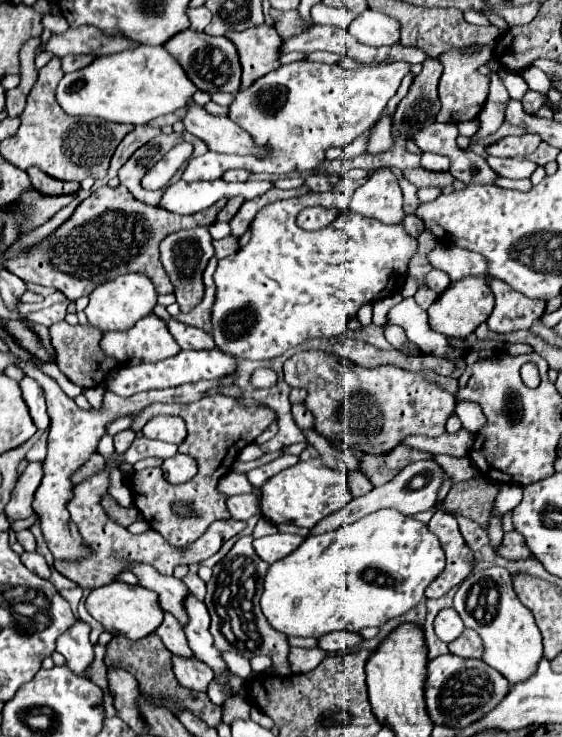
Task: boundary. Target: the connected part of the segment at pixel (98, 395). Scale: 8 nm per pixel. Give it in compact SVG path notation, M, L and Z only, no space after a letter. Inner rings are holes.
M101 386L93 387L93 389L83 389L83 395L87 397L87 401L91 403L91 407L101 407L101 401L103 401L103 393L105 389Z

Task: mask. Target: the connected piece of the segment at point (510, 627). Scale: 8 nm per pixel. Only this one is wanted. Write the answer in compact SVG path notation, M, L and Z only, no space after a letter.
M489 567L481 569L477 573L471 573L457 589L453 599L453 609L461 615L465 627L475 629L485 647L483 661L491 667L495 667L511 685L527 681L543 655L543 643L541 643L541 631L535 623L535 617L523 603L519 603L519 597L515 595L515 589L511 587L511 573L503 567Z

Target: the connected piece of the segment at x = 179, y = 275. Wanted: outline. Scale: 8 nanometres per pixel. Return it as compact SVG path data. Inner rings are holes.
M195 227L195 229L187 229L187 231L179 231L179 233L171 233L169 237L165 237L161 241L161 263L175 287L175 297L177 303L181 307L183 313L189 313L191 309L195 309L201 299L203 299L203 271L207 267L207 261L215 255L213 249L213 239L207 231L207 227Z

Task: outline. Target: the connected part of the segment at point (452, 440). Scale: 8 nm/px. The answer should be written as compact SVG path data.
M461 427L457 433L443 433L435 439L421 437L421 435L409 435L407 439L403 439L403 445L423 449L423 451L429 451L433 455L447 453L447 455L453 455L453 457L469 455L471 443L473 443L473 435L465 427Z

